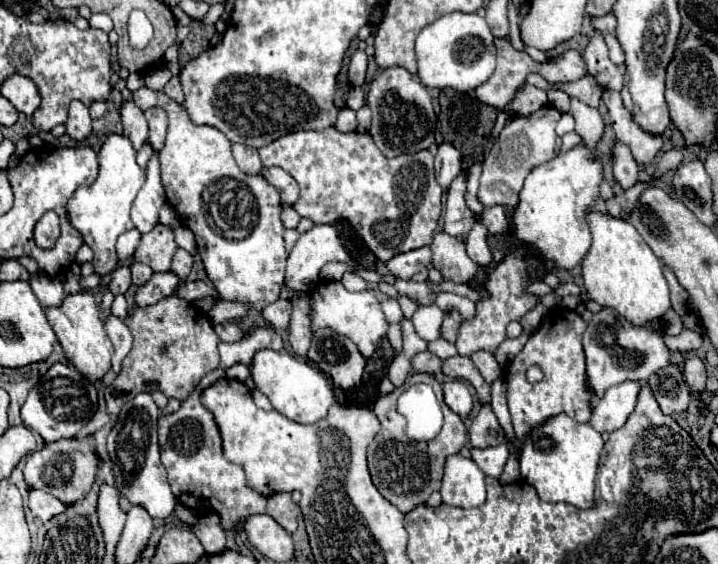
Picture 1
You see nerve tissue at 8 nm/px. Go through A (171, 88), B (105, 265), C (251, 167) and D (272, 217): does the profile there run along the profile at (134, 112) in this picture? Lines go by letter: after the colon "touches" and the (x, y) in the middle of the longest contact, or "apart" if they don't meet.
A: apart
B: touches (130, 141)
C: apart
D: touches (136, 104)

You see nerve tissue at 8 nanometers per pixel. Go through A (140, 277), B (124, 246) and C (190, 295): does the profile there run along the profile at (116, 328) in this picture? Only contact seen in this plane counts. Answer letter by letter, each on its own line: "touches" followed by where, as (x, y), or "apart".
A: apart
B: apart
C: apart

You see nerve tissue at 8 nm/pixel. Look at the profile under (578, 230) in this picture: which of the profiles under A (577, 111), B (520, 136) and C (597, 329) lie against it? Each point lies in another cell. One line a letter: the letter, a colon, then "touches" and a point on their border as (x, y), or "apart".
A: touches (586, 146)
B: touches (527, 175)
C: apart

